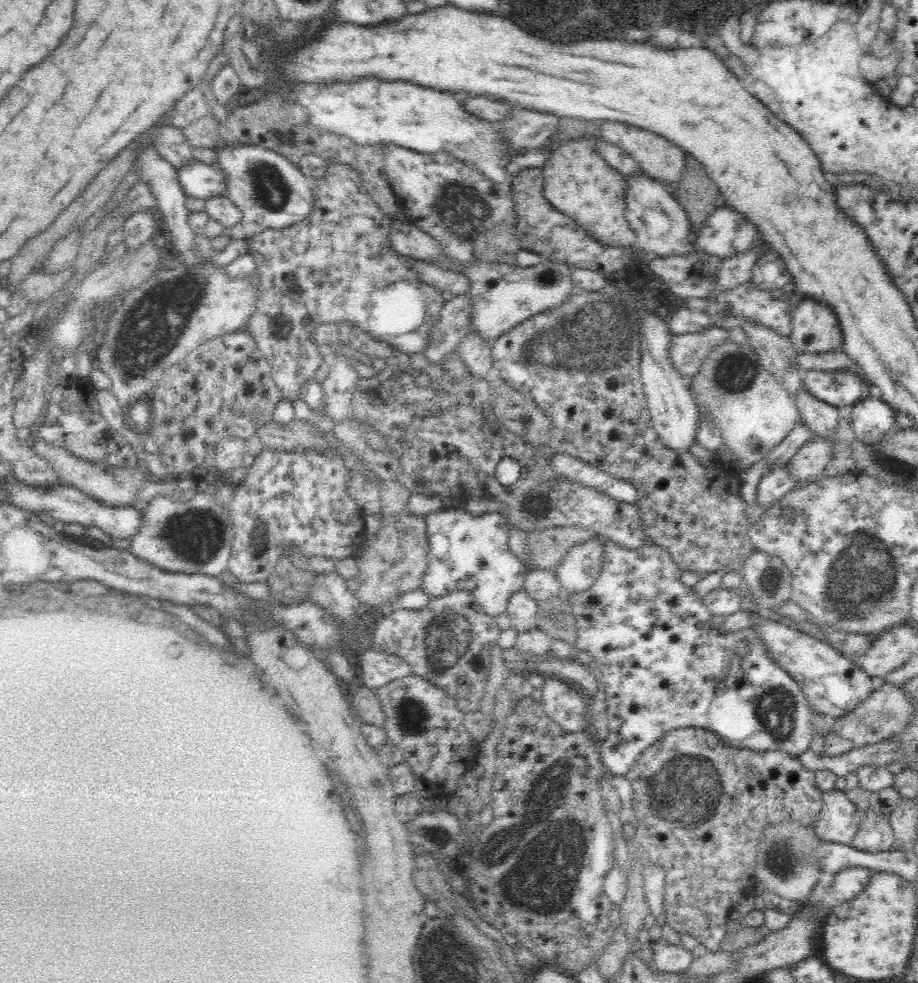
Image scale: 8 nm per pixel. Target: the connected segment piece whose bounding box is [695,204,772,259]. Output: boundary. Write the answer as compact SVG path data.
M726 204L716 207L716 210L704 221L702 228L696 234L695 243L704 253L722 259L742 254L754 246L760 256L772 257L769 246L762 240L756 225Z

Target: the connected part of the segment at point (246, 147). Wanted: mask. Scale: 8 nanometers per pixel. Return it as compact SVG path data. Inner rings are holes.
M242 144L217 145L217 165L225 174L227 195L242 212L242 218L236 234L253 237L264 229L283 229L304 220L314 208L314 195L309 181L311 172L298 168L285 156L260 145Z

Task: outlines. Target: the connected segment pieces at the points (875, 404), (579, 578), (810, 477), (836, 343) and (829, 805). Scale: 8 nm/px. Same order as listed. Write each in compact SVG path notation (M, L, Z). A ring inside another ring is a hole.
M864 396L850 408L853 431L862 439L877 439L880 435L897 430L896 411L881 398Z
M596 531L591 539L571 547L556 570L562 588L570 594L588 590L602 570L604 551L604 540Z
M814 436L801 446L788 462L788 473L794 477L797 487L821 480L833 452L833 439Z
M797 297L791 321L790 340L798 355L806 360L814 353L841 350L843 347L843 333L832 309L824 303L817 303L812 297Z
M837 789L822 792L824 805L813 833L820 840L852 845L858 831L861 814L847 798L845 791Z

